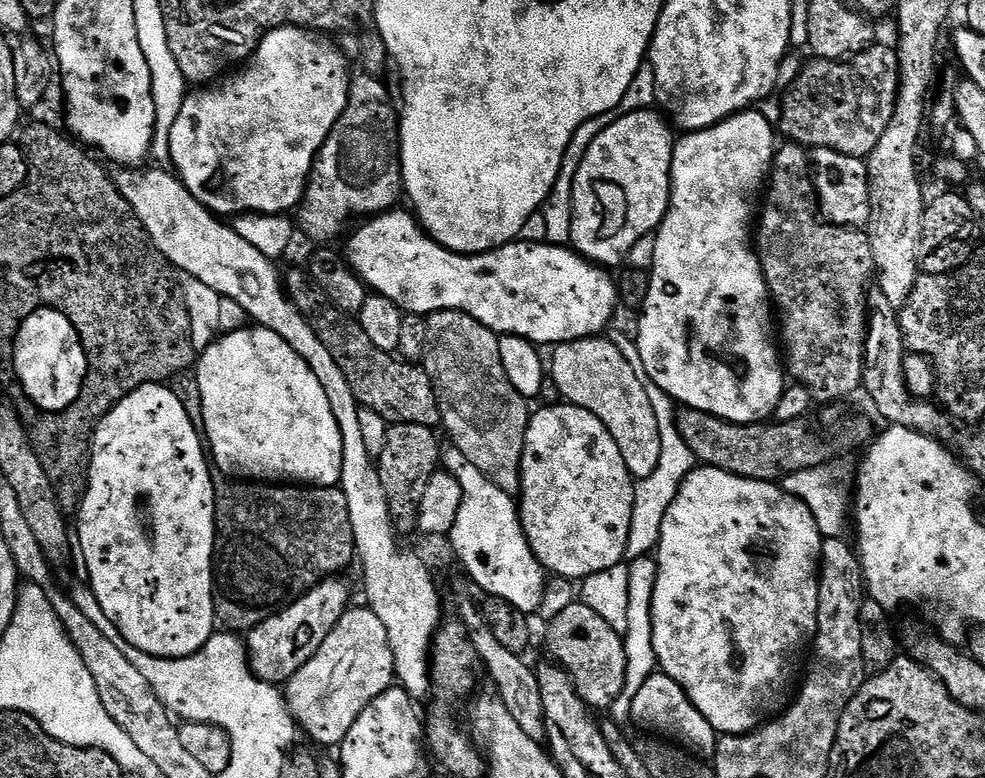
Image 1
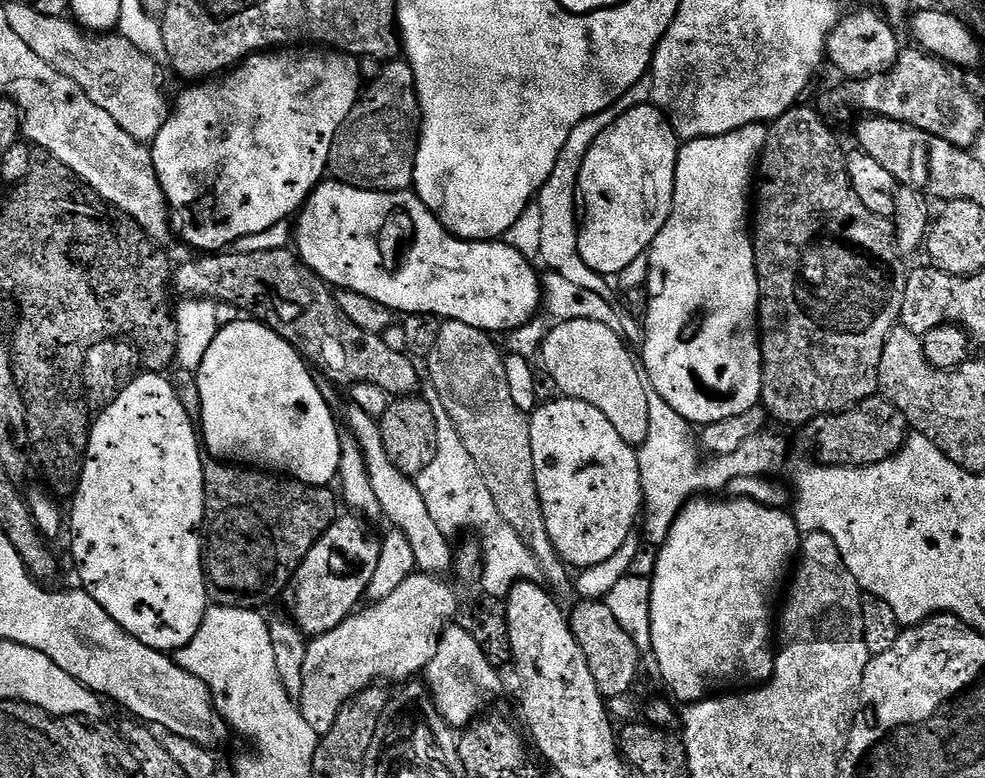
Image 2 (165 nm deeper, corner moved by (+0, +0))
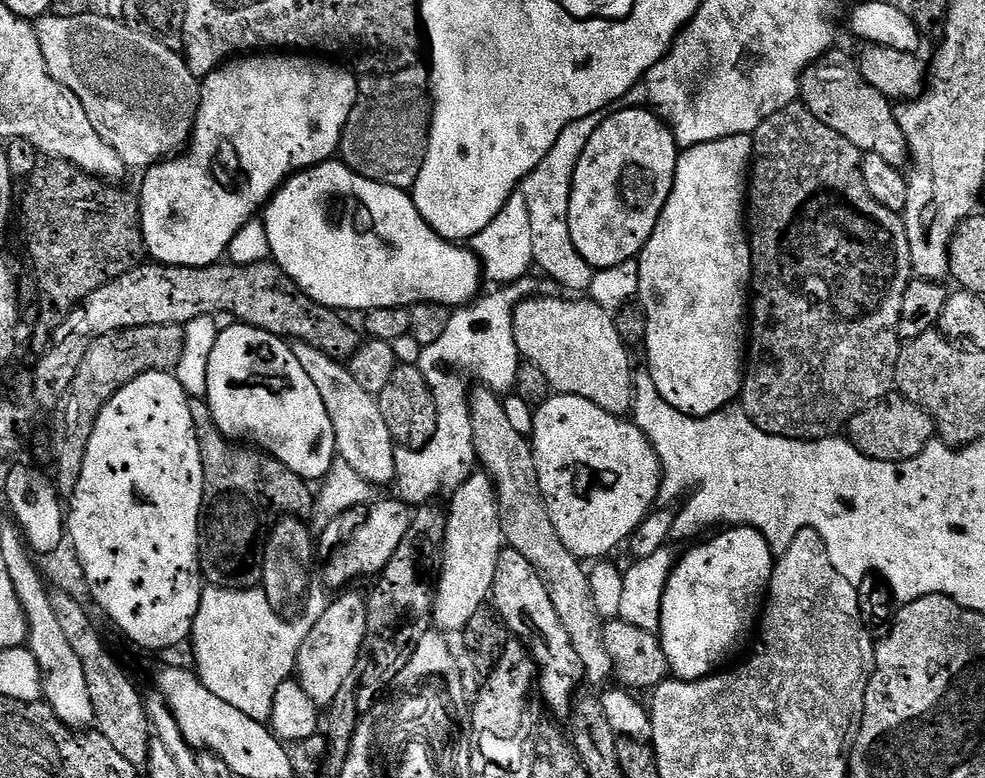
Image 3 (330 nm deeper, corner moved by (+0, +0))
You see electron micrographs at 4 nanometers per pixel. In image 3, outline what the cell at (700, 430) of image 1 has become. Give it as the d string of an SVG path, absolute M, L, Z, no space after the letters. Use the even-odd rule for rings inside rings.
M889 394L883 400L872 405L871 408L862 410L848 423L846 439L855 446L863 456L878 462L906 462L913 460L937 435L936 426L933 424L930 414L922 410L914 402L910 402L899 394Z

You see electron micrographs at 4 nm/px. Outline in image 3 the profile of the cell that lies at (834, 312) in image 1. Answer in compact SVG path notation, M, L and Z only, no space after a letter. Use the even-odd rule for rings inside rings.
M800 102L786 106L782 110L778 110L778 114L770 114L770 118L766 118L766 122L762 122L762 126L758 126L752 136L750 187L746 192L746 231L748 233L748 243L752 246L752 279L750 281L750 351L746 356L744 386L740 389L738 400L742 405L744 412L748 415L749 420L754 422L756 428L761 428L764 431L765 436L781 436L782 438L790 438L791 440L826 440L829 436L837 435L841 430L847 429L848 423L850 423L858 414L862 414L862 410L871 408L872 405L877 404L877 402L883 400L885 396L889 395L889 393L893 391L896 382L898 354L902 347L900 333L897 332L896 327L898 326L900 315L902 314L902 298L906 294L906 286L914 278L912 275L912 263L910 262L910 242L906 238L906 230L904 229L904 221L901 213L886 210L886 206L882 206L882 202L874 202L870 190L866 190L866 178L862 178L862 166L860 165L861 159L861 152L850 142L846 142L846 138L842 138L842 134L838 134L838 130L830 130L830 126L826 126L826 122L818 122L818 118L814 118L814 114L810 114L810 110L805 108L803 103Z

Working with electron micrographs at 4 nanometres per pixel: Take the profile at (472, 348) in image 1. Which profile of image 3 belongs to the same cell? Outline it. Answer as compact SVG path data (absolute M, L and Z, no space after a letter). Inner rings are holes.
M487 386L477 389L477 392L475 389L471 393L468 402L474 430L474 450L479 467L488 473L496 488L504 543L518 550L518 554L525 556L530 566L538 570L538 578L542 578L546 594L550 594L550 602L554 602L554 611L566 629L566 634L570 634L570 642L574 642L578 658L582 658L587 683L604 684L608 679L611 681L614 673L610 654L606 654L605 621L600 618L594 606L589 573L585 565L574 554L570 554L566 546L562 546L562 538L558 538L558 530L554 530L554 522L550 522L550 514L538 486L538 470L534 466L529 437L518 434L518 430L510 426L503 399L499 395L496 397L497 393L493 389Z

